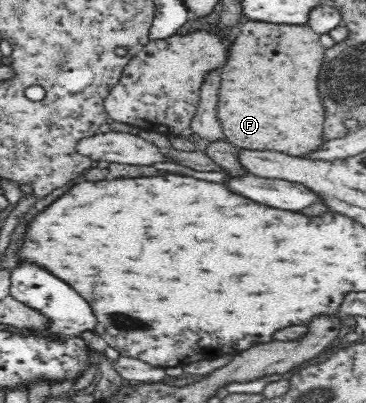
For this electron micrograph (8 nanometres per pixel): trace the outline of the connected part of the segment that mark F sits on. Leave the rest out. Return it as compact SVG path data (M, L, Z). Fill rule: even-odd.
M248 18L242 23L243 26L233 35L234 40L229 44L228 56L221 72L217 112L225 136L235 146L247 150L275 151L300 157L317 150L321 146L325 122L325 108L317 96L317 80L326 52L320 44L320 35L308 24L275 24Z

